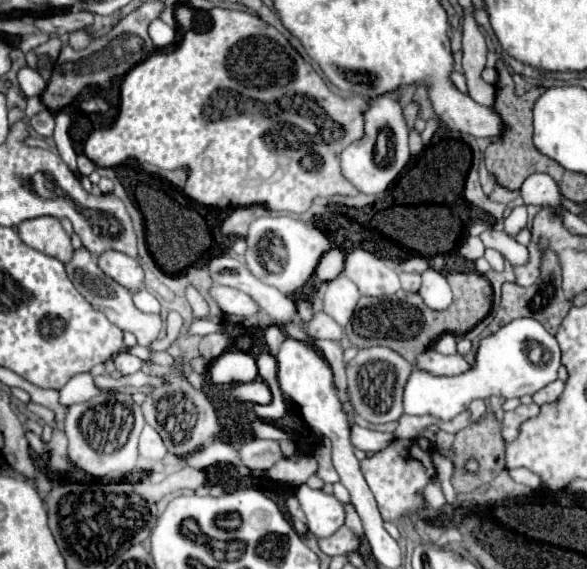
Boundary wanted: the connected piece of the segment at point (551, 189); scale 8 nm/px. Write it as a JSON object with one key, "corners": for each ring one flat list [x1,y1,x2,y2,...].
{"corners":[[541,172,527,176,527,180,521,186,521,198,525,204,553,206,555,210,563,210,561,198,559,198,559,188,557,188,555,180]]}

